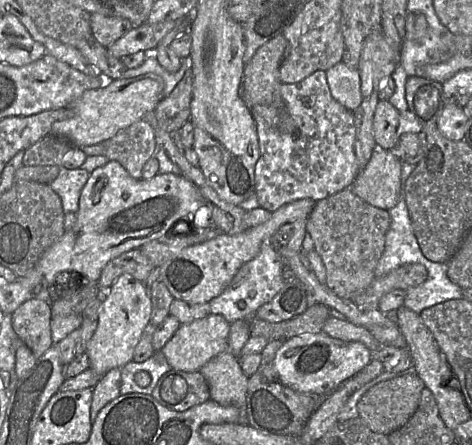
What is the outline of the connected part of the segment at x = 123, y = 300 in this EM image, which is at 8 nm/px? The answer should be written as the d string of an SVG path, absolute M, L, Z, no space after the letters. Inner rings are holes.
M123 274L102 293L98 325L87 344L90 367L101 377L114 368L121 369L133 360L143 330L151 320L151 296L146 285L131 275Z

